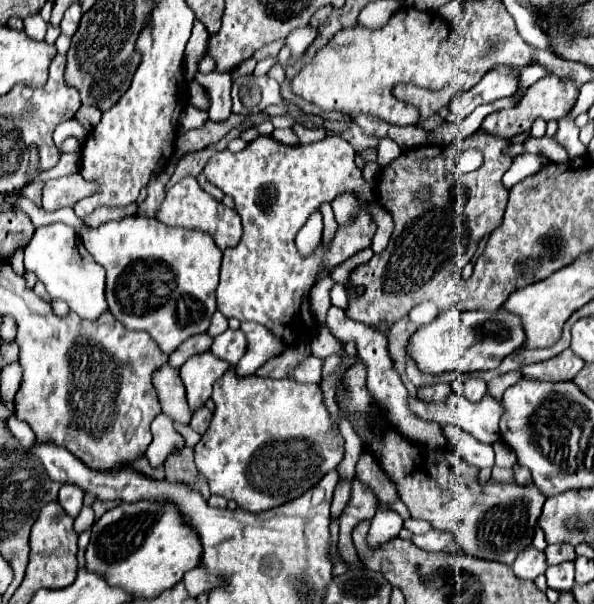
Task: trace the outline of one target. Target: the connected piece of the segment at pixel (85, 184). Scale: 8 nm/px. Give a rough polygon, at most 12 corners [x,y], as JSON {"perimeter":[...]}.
{"perimeter":[[80,173],[46,181],[42,207],[74,207],[94,195]]}

